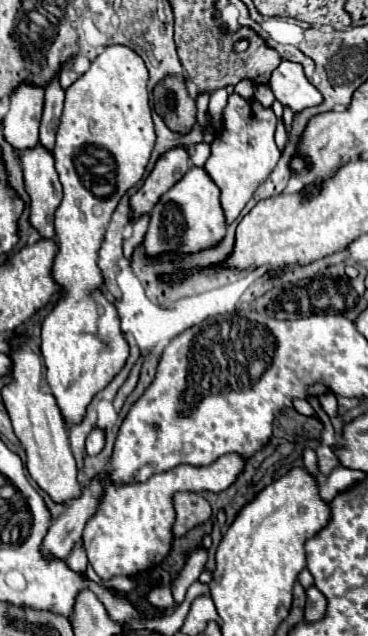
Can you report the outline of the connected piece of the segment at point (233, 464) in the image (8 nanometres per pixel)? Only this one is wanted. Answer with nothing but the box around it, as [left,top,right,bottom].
[83,453,245,579]

